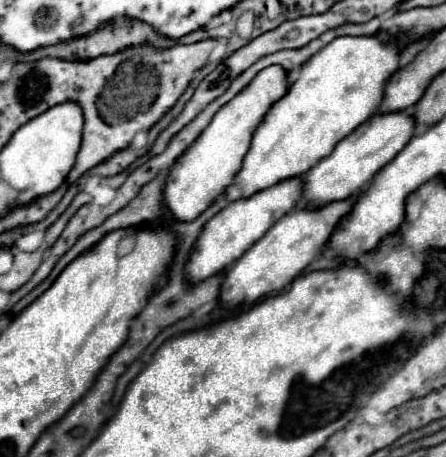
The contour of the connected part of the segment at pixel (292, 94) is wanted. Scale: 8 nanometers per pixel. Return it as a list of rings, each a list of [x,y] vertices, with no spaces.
[[[339,37],[315,53],[303,67],[299,77],[289,85],[287,93],[275,101],[261,123],[257,125],[243,165],[235,175],[233,185],[241,187],[241,197],[247,199],[263,189],[269,189],[285,179],[295,179],[305,175],[317,161],[331,155],[335,145],[353,133],[361,123],[365,123],[377,109],[383,99],[383,87],[389,75],[399,65],[399,45],[387,43],[387,39],[375,37]]]

